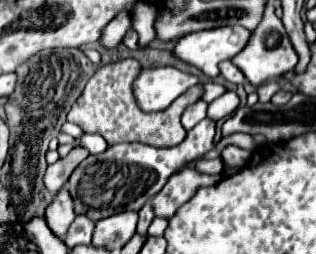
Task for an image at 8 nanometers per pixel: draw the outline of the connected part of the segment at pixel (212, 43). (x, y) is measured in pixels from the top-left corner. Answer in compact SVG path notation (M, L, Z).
M239 25L187 33L175 43L173 55L213 79L219 75L217 65L223 59L231 59L235 53L239 53L239 49L247 45L247 37L249 31Z

